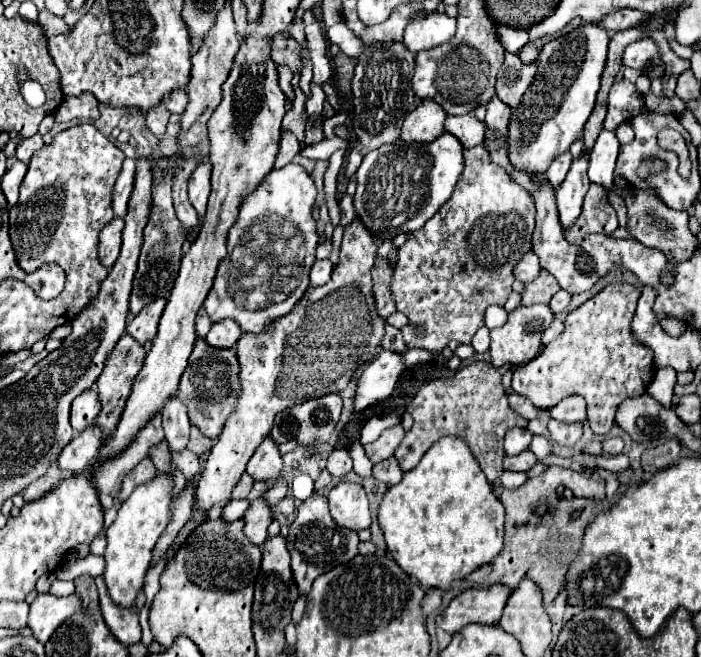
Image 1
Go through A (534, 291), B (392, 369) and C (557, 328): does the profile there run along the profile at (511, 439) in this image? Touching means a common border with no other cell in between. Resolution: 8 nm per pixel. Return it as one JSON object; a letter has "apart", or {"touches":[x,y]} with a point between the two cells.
{"A":"apart","B":"apart","C":"apart"}

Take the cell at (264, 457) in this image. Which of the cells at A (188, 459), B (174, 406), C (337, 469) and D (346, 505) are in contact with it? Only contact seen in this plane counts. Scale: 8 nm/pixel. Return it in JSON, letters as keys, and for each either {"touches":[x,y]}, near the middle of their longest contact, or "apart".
{"A":"apart","B":"apart","C":"apart","D":"apart"}

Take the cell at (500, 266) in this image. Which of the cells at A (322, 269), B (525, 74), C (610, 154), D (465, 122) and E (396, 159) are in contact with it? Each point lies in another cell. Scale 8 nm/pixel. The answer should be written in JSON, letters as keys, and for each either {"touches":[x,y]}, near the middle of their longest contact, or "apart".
{"A":"apart","B":"apart","C":"apart","D":{"touches":[473,146]},"E":{"touches":[449,196]}}

